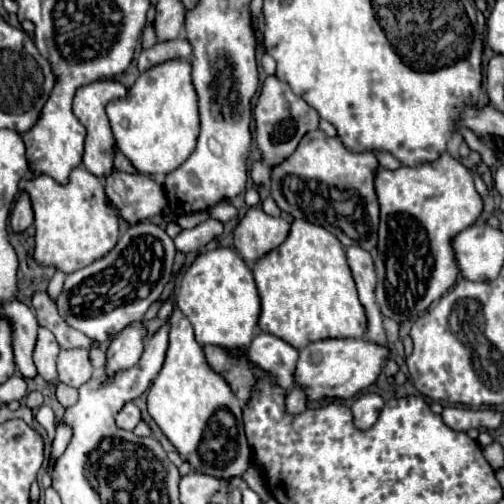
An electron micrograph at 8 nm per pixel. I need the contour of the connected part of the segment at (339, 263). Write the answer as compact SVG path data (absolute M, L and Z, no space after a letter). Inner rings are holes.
M294 221L288 239L278 247L260 257L254 265L254 279L262 301L260 329L272 333L296 349L304 349L312 341L330 337L364 337L366 335L366 311L356 295L356 285L346 263L346 253L342 243L320 225L308 221Z

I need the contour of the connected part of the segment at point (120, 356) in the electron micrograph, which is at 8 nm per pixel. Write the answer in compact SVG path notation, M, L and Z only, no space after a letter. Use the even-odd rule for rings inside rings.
M142 321L128 325L108 347L108 361L106 361L106 371L112 375L116 371L128 369L138 363L142 351L144 351L144 339L146 339L148 329L144 327Z

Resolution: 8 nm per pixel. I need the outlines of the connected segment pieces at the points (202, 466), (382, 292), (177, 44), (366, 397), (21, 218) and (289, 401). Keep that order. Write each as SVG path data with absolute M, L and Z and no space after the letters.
M184 315L170 321L170 345L164 365L148 391L148 413L196 473L216 479L238 479L244 475L250 447L244 437L242 403L226 381L208 367L202 347L194 339L192 325Z
M444 153L436 163L424 163L420 167L400 167L396 171L378 169L376 193L380 201L380 231L378 231L378 255L376 255L376 301L382 315L400 321L416 321L436 299L440 299L456 281L460 269L454 257L452 239L476 223L482 213L484 201L474 187L472 173L454 157Z
M170 39L170 41L158 41L154 43L150 49L142 49L140 57L138 57L138 71L146 71L148 67L168 61L168 59L190 59L192 55L192 45L188 43L188 39Z
M362 393L352 405L356 427L360 427L360 429L372 427L378 419L378 413L382 407L384 407L384 399L378 393Z
M26 191L20 193L20 197L16 199L16 205L12 209L10 215L10 225L16 231L24 231L34 223L34 211L32 211L32 203L30 203L30 195Z
M296 385L296 387L288 393L288 397L286 397L286 409L288 409L288 413L296 415L296 413L304 411L306 405L308 405L308 397L306 397L304 387Z

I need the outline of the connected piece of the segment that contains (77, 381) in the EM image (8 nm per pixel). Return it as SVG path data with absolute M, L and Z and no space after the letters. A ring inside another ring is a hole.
M62 349L58 355L58 379L70 387L84 385L90 377L88 349Z

